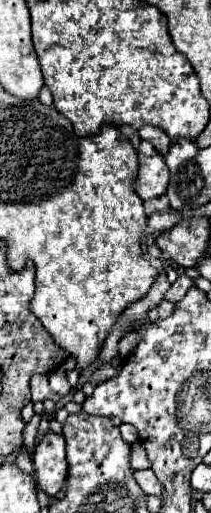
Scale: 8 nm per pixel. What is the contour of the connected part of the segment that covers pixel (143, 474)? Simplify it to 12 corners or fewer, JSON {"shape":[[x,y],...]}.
{"shape":[[136,470],[136,482],[148,496],[162,496],[152,470]]}

